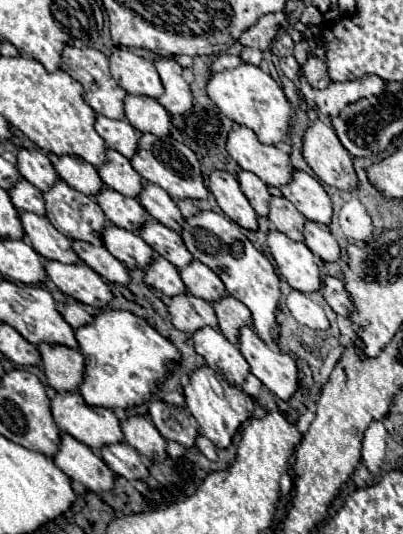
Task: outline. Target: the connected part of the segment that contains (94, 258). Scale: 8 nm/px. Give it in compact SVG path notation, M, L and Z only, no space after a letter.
M75 240L73 250L89 268L93 268L97 274L101 274L107 282L123 284L123 286L129 284L129 270L117 258L113 258L113 254L109 254L109 250L105 250L105 246L93 246L93 244Z

